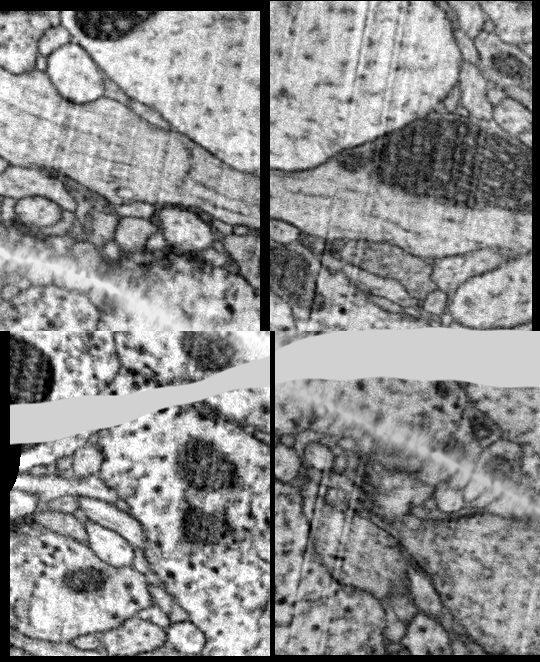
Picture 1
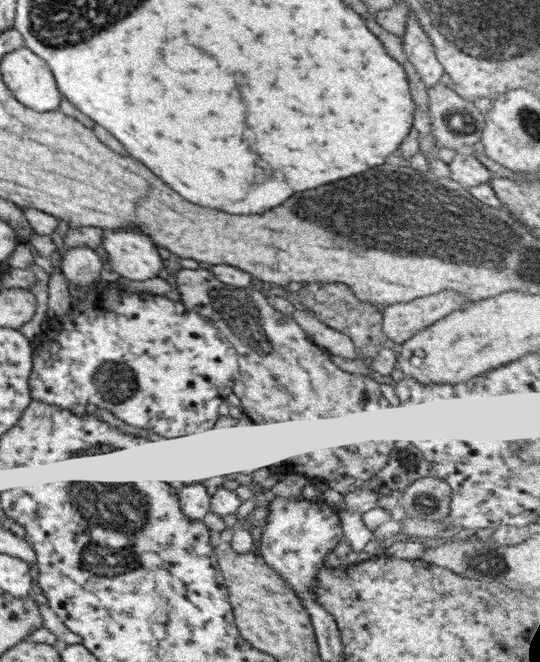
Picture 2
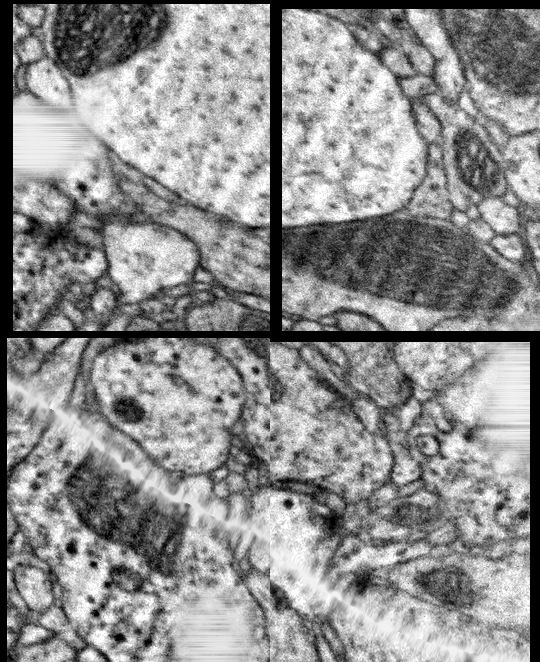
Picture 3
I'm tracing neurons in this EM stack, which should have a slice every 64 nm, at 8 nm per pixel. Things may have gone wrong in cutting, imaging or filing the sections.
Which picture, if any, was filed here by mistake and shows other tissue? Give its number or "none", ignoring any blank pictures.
none

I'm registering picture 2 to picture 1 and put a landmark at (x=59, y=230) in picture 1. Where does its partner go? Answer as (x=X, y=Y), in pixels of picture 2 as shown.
(x=10, y=260)

